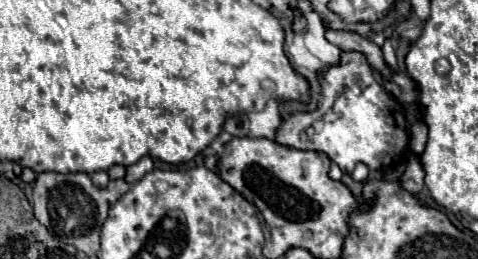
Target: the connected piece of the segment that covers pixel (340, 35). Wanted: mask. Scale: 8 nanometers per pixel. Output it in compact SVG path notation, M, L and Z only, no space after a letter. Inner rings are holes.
M325 22L325 26L327 26L325 38L331 44L335 44L341 50L359 50L359 52L363 52L367 56L371 68L375 72L379 72L383 78L391 80L389 68L387 68L385 60L383 60L383 52L381 52L381 48L371 38L367 38L363 34L357 34L357 32L349 32L349 30L333 30L327 22Z

